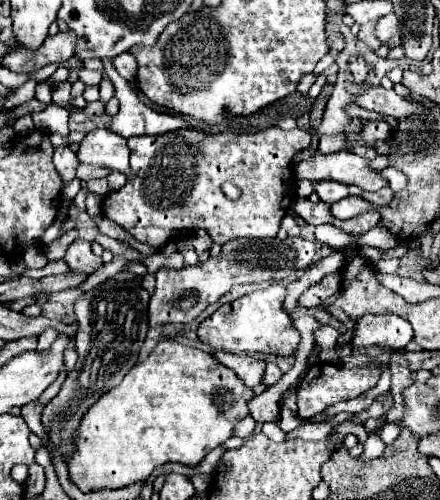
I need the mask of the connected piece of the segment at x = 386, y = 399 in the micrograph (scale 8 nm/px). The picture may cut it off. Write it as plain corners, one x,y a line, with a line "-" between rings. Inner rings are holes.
386,391
386,393
382,393
382,395
378,395
376,399
378,399
378,401
380,401
382,405
384,405
384,415
380,417
380,419
382,419
382,423
380,423
378,427
376,427
376,431
378,431
378,429
382,429
382,427
384,427
386,423
388,423
388,421
386,421
386,417
388,417
388,411
392,409
392,405
394,405
394,399
392,399
392,395
390,395
390,391

